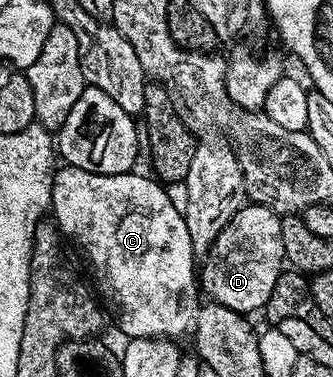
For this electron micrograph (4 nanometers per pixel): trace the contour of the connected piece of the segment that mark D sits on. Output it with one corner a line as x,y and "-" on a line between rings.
245,204
237,212
237,214
230,219
229,223
222,228
222,232
218,233
218,238
214,240
212,250
203,259
204,267
200,266
198,270
198,286
201,291
204,290
209,294
211,301
218,306
225,306
230,308
234,312
243,314
245,316
251,315
251,310
256,312
263,311
265,304
270,300
270,292
274,292
274,284
278,284
278,276
281,270
285,269
286,259
284,256
284,245
282,244
282,228
280,227
281,215
277,214
276,211
266,208
265,206
258,206
255,204

